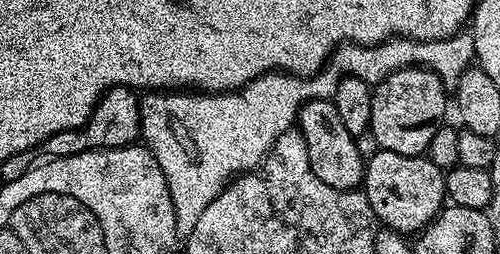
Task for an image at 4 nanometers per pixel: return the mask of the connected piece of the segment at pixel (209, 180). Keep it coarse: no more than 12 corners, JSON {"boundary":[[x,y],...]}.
{"boundary":[[446,39],[343,43],[316,75],[236,91],[150,91],[141,133],[188,237],[238,173],[265,162],[312,99],[426,67],[476,60]]}

